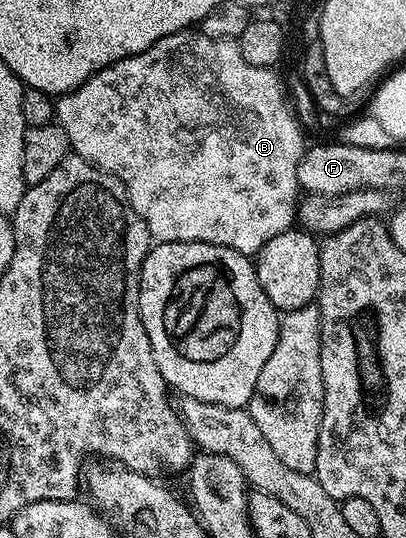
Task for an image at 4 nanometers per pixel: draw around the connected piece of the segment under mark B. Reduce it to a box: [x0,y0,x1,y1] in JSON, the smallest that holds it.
[55,30,306,258]

